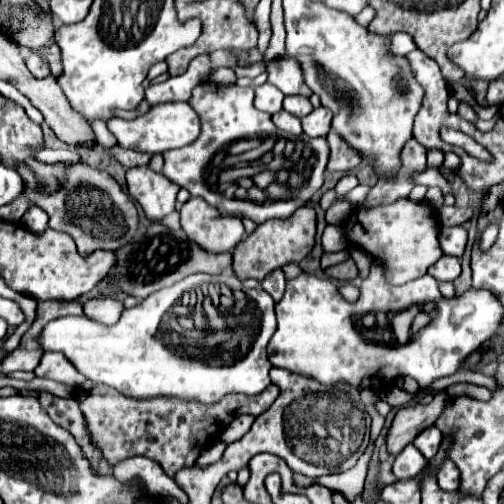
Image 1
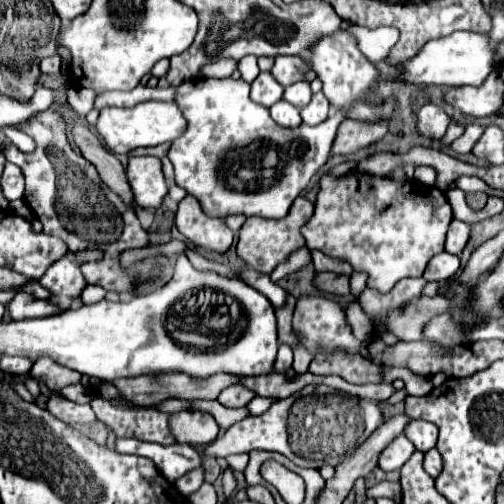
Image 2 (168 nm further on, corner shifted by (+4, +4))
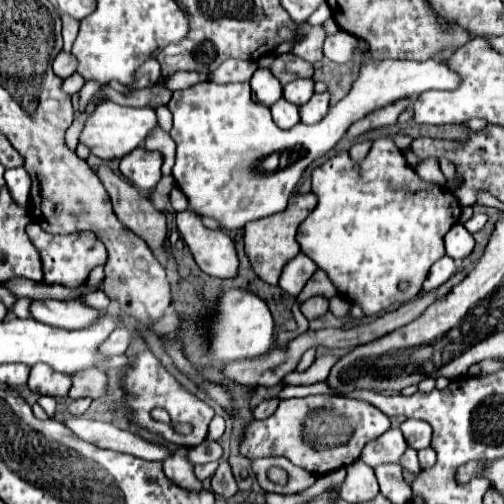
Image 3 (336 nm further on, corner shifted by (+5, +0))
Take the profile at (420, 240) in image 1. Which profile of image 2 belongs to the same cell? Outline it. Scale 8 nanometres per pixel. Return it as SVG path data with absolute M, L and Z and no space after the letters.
M325 173L321 177L321 189L315 201L315 213L303 225L301 233L311 251L321 251L333 259L351 263L355 271L367 273L367 287L379 293L389 293L397 281L405 277L421 277L433 255L445 251L445 233L453 219L451 205L445 191L427 187L415 179L393 181L391 177L367 177L365 173L347 173L333 177Z

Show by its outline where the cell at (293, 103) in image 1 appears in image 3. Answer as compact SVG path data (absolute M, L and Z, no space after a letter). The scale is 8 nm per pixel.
M298 79L298 81L292 81L290 85L284 87L284 99L298 105L298 107L308 103L312 95L314 95L314 81L312 79Z

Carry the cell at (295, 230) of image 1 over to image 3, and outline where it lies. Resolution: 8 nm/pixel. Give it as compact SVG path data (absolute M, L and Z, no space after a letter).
M314 193L292 195L292 199L288 201L288 207L282 213L278 213L274 217L264 217L264 219L246 223L246 227L244 227L244 249L246 249L246 255L252 263L254 273L262 281L266 281L270 285L278 285L278 277L280 277L286 261L290 261L292 257L296 257L300 253L300 245L294 239L298 225L310 215L310 211L314 207L316 207L316 195Z

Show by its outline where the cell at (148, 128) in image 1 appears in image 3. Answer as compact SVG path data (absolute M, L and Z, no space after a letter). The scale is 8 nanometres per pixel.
M104 101L94 109L90 119L86 121L80 141L86 143L90 147L90 151L104 161L122 159L130 151L138 149L146 141L150 131L154 131L156 127L158 127L158 119L154 115L154 109L150 109L150 107L134 109L134 107L122 107L112 101Z

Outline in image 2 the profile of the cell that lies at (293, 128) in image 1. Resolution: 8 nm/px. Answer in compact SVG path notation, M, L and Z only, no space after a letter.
M279 101L271 107L271 117L275 123L279 123L281 127L299 127L301 125L301 117L299 117L299 109L295 109L291 103L287 101Z

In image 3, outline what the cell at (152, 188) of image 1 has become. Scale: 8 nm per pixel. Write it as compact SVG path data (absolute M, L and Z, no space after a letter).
M142 147L134 149L134 153L128 153L120 161L120 173L144 193L150 193L158 185L162 177L160 167L162 155L158 151L146 151Z

